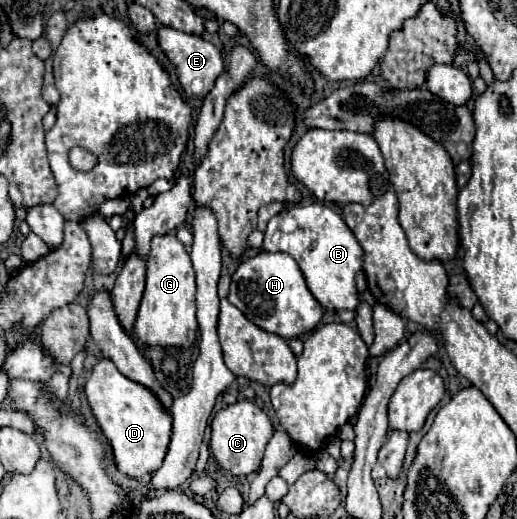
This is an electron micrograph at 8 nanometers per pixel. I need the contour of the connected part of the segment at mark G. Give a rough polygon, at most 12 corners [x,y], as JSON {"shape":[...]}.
{"shape":[[174,234],[152,238],[134,334],[196,340],[194,268]]}

